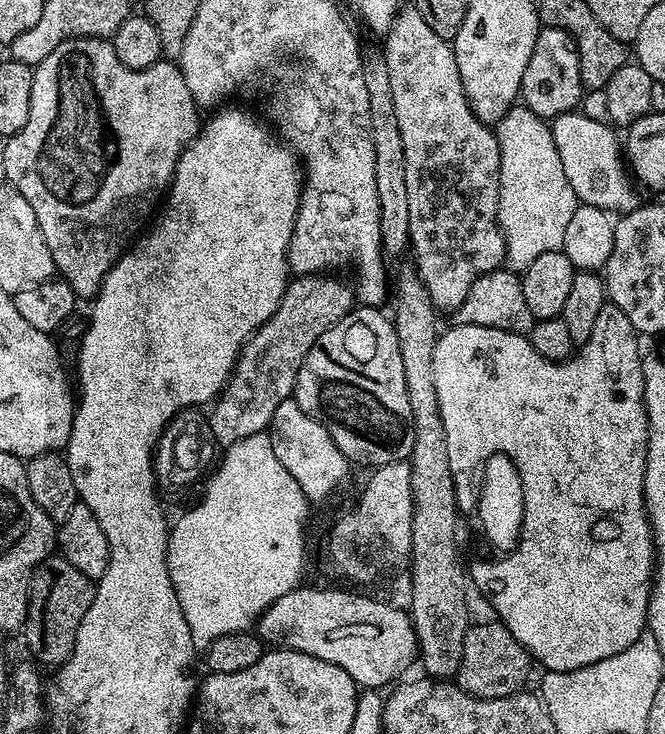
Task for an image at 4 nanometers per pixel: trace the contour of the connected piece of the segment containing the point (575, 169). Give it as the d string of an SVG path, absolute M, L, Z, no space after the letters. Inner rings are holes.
M580 110L567 112L550 124L554 146L558 146L558 158L562 158L562 170L566 170L566 179L570 181L570 190L574 190L580 204L598 206L609 214L630 212L637 207L638 199L632 193L634 180L626 167L621 137L620 140L616 137L617 129L611 123L582 113Z

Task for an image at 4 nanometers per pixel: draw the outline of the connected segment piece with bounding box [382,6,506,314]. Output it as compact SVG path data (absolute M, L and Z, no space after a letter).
M401 7L400 11L396 13L391 30L386 33L383 40L384 53L382 53L382 59L386 70L390 74L390 94L394 94L394 115L398 117L398 130L402 134L402 150L406 153L406 199L410 206L410 226L408 227L410 250L412 254L416 254L416 257L414 257L416 269L426 286L426 290L430 290L430 298L434 302L434 306L441 313L448 312L448 314L452 314L455 313L458 306L462 306L462 298L466 298L466 294L470 294L470 286L474 286L474 282L478 278L482 278L482 274L490 274L496 271L506 260L504 235L500 229L500 223L496 221L498 198L500 197L500 147L498 146L498 138L489 125L482 123L476 117L474 110L468 104L466 94L462 90L462 78L458 74L458 62L454 58L451 43L438 38L438 34L434 34L434 30L430 30L430 26L426 26L426 18L422 18L422 14L416 7Z

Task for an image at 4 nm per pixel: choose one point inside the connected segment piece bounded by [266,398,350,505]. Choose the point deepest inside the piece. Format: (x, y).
(302, 444)

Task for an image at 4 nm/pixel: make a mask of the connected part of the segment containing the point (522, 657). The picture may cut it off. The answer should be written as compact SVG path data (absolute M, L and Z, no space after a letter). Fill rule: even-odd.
M499 622L492 624L473 623L466 634L466 642L462 642L462 662L460 670L456 673L455 683L460 685L464 692L470 693L474 698L506 698L515 692L521 691L528 680L528 652L506 630L506 626Z

